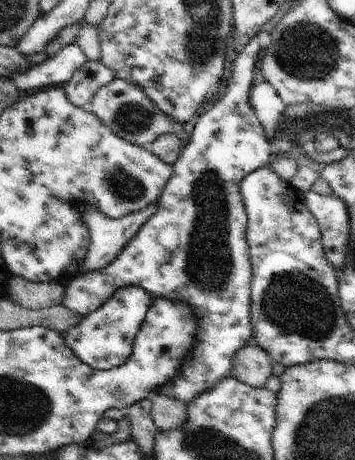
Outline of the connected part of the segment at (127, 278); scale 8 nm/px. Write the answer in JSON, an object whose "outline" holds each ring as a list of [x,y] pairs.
{"outline":[[[255,42],[244,46],[247,52],[237,54],[235,70],[229,80],[225,96],[216,102],[210,110],[198,116],[187,145],[182,148],[179,158],[173,164],[173,174],[159,197],[159,210],[151,216],[119,256],[101,270],[79,273],[75,278],[64,282],[65,292],[61,304],[73,312],[85,316],[103,306],[115,292],[122,287],[139,286],[149,292],[152,298],[169,298],[189,304],[199,320],[195,334],[195,348],[187,356],[179,376],[169,380],[158,394],[177,398],[187,405],[199,394],[213,388],[219,380],[227,378],[233,368],[233,358],[239,348],[252,342],[251,330],[251,286],[252,266],[247,248],[248,216],[240,190],[243,178],[259,168],[269,164],[269,157],[274,151],[273,145],[265,136],[263,126],[249,102],[249,91],[258,80],[255,60],[259,58],[261,46]]]}

